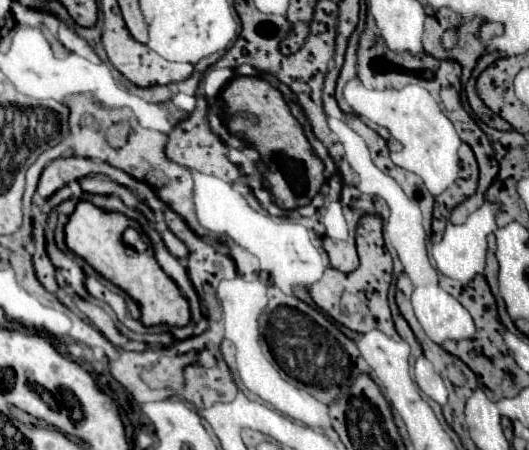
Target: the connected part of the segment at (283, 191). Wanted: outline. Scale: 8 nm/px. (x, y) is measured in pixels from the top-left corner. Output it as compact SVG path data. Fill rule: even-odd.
M235 76L221 90L219 98L223 100L223 122L227 124L227 130L231 134L239 134L261 154L265 168L261 176L267 190L273 194L275 204L283 210L307 206L325 184L323 162L313 154L303 128L289 112L281 92L261 78Z

